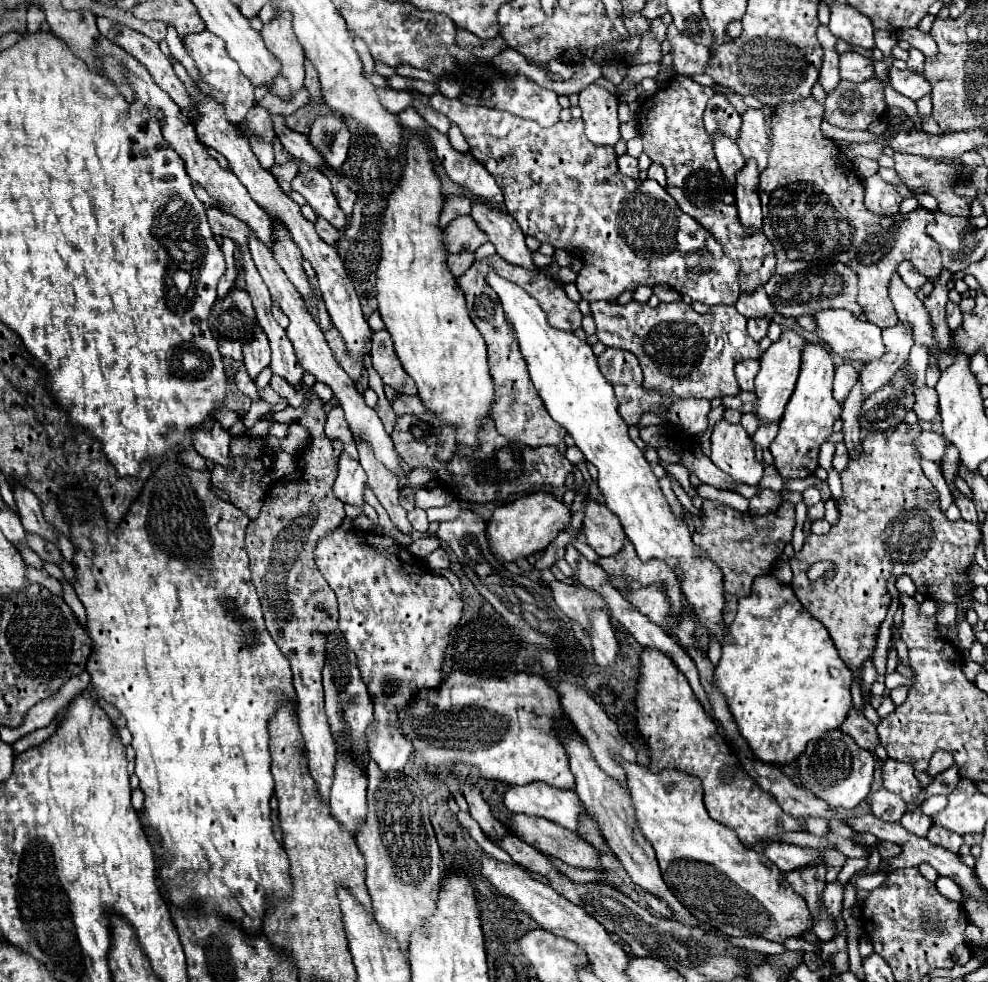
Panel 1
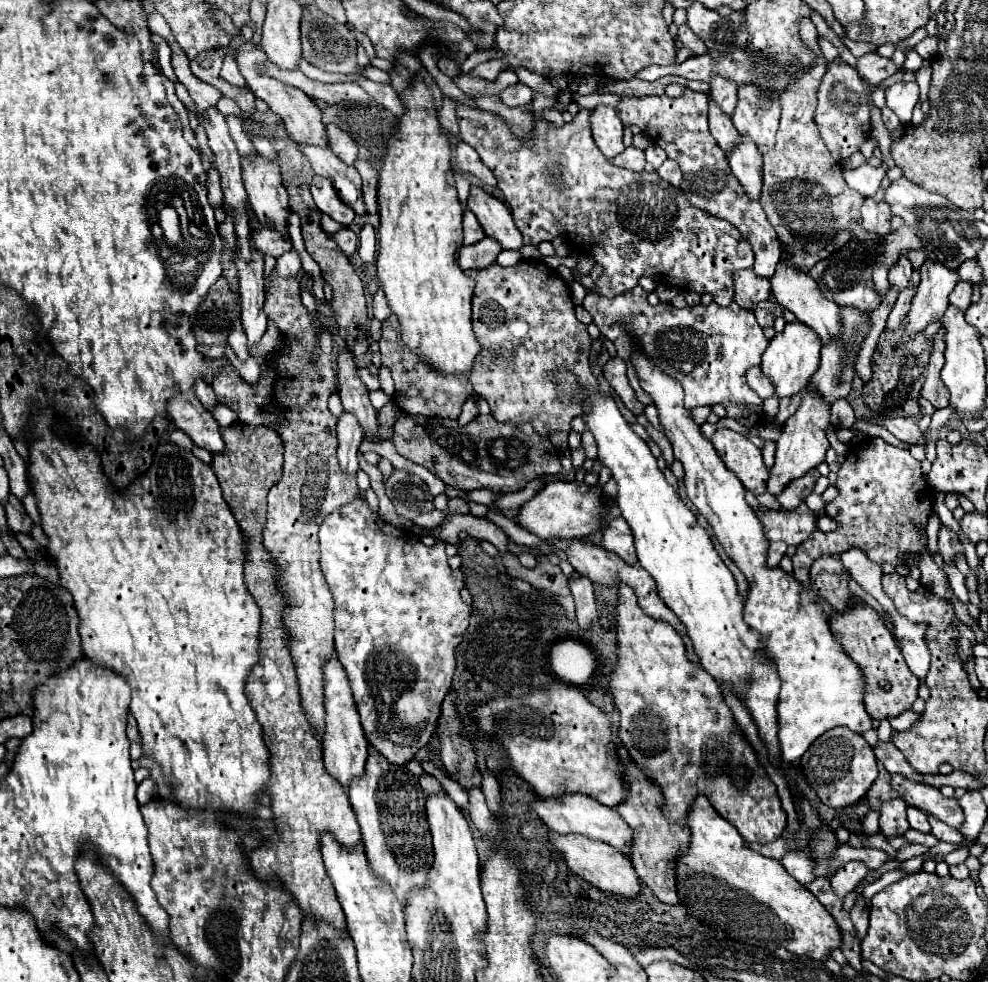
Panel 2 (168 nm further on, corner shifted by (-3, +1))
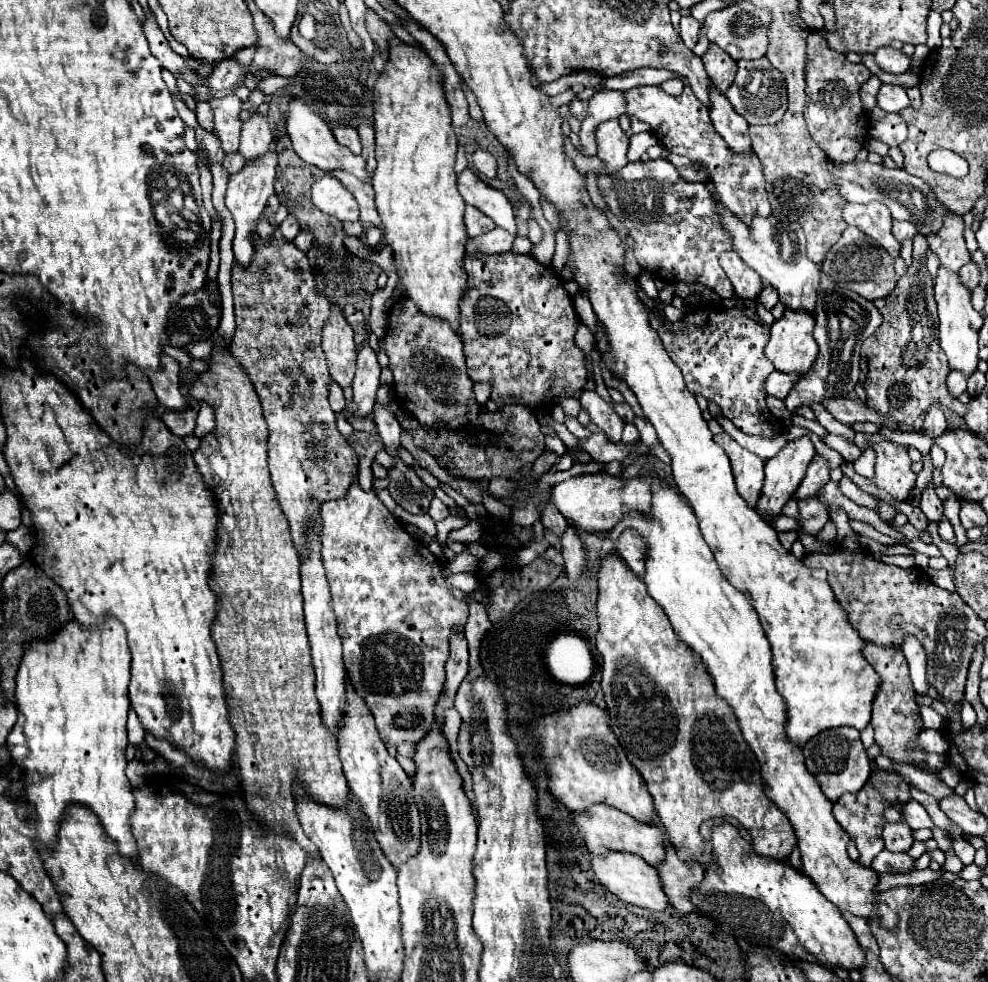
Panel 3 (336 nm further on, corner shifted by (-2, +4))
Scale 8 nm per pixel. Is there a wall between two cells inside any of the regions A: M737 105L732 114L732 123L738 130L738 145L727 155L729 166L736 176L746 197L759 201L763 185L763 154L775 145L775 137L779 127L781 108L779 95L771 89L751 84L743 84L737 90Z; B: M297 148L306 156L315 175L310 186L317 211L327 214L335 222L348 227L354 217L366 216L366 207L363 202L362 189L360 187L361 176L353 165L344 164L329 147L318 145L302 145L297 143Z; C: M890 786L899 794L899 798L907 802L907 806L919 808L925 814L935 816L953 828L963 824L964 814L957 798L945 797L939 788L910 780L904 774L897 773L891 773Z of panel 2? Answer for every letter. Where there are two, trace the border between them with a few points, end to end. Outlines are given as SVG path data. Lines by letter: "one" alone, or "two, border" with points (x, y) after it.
A: two, border (739, 135), (748, 136), (762, 155)
B: two, border (315, 175), (319, 174), (327, 177), (332, 182), (337, 195), (357, 215)
C: one

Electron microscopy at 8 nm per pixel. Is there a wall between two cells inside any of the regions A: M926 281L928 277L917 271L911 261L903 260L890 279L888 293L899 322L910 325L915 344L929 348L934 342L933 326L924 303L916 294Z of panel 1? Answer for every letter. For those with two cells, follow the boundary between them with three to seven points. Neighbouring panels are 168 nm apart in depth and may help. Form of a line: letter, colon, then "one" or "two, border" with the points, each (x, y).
A: two, border (897, 271), (900, 278), (915, 292)

